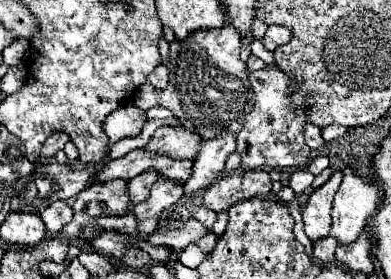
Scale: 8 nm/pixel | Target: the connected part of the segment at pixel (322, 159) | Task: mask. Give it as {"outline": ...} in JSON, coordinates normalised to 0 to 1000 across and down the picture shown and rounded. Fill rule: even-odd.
{"outline":[[[806,559],[806,566],[795,573],[795,588],[785,595],[785,609],[790,609],[801,631],[821,624],[831,602],[841,602],[841,566],[836,566],[836,559]]]}

